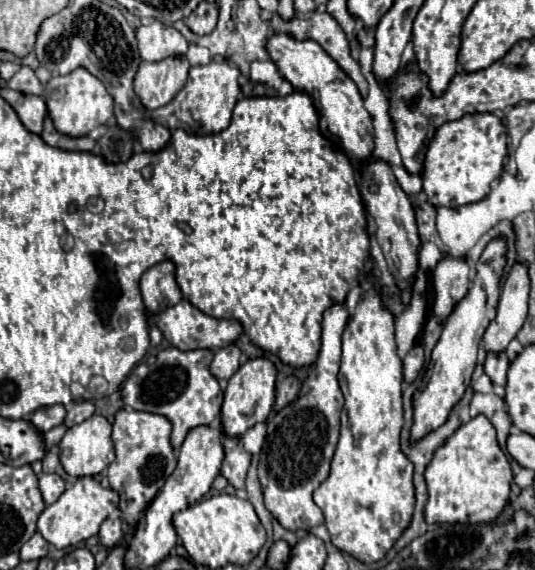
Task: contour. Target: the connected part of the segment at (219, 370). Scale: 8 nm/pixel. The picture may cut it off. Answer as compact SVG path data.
M230 344L226 348L220 348L216 354L214 354L214 360L210 364L210 372L214 378L218 380L228 380L240 366L240 350Z

